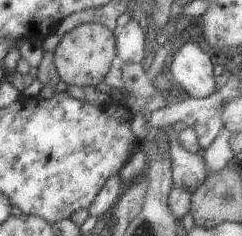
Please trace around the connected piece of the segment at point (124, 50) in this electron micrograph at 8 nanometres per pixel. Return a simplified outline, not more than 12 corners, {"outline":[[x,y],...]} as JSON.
{"outline":[[131,19],[115,33],[115,53],[138,64],[146,55],[146,35]]}

